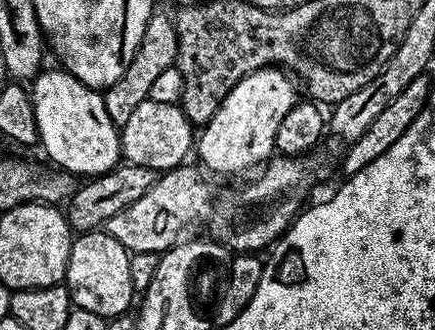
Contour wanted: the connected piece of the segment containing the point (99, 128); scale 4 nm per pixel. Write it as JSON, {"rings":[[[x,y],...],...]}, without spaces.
{"rings":[[[56,69],[56,71],[40,70],[29,87],[33,113],[37,117],[37,129],[39,130],[38,146],[52,159],[54,166],[64,171],[70,171],[76,177],[94,177],[104,175],[121,163],[121,148],[119,145],[120,128],[105,113],[105,101],[102,94],[96,88],[87,87],[77,77],[73,77],[68,71]]]}

